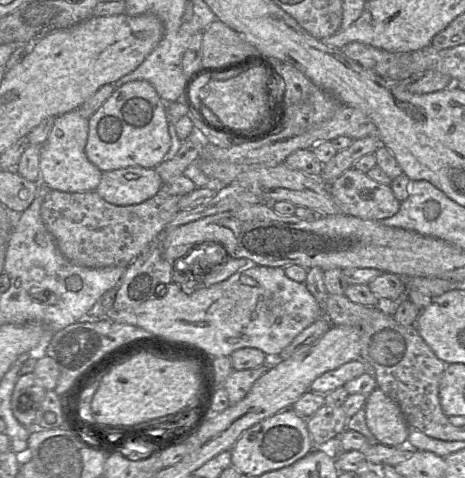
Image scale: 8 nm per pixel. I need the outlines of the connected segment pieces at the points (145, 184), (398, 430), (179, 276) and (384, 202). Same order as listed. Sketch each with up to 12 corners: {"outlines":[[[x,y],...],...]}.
{"outlines":[[[155,169],[102,173],[95,192],[116,206],[140,204],[161,190]],[[378,387],[366,397],[366,425],[376,442],[407,445],[409,425]],[[202,243],[173,263],[172,281],[192,293],[257,264]],[[354,167],[329,187],[341,214],[381,221],[401,202]]]}

